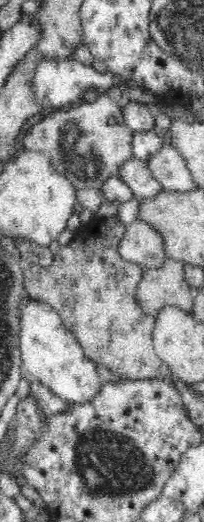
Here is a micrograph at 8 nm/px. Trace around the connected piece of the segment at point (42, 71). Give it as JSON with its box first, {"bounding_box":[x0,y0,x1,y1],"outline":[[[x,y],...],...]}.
{"bounding_box":[34,60,118,110],"outline":[[[61,60],[60,62],[43,62],[34,77],[34,97],[47,109],[57,110],[67,108],[72,101],[84,94],[90,87],[106,91],[116,85],[118,74],[107,71],[100,73],[92,66],[85,65],[76,60]]]}

